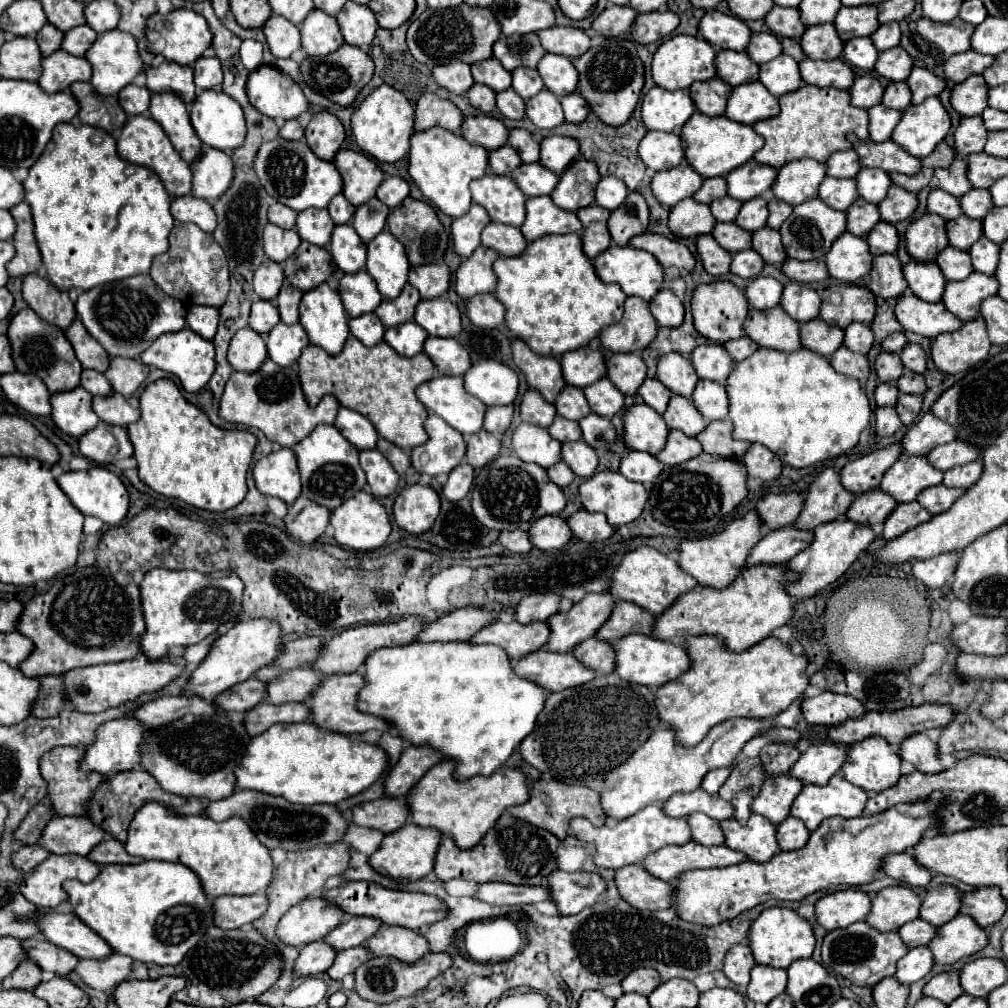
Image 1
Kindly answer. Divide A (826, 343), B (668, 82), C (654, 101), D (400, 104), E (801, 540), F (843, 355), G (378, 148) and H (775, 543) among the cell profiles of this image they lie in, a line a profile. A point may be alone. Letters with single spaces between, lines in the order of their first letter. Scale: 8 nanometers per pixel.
A
B
C
D G
E H
F

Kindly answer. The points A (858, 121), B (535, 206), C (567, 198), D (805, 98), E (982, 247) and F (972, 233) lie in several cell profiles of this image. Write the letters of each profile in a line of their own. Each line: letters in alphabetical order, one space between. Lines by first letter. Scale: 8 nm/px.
A D
B
C
E
F

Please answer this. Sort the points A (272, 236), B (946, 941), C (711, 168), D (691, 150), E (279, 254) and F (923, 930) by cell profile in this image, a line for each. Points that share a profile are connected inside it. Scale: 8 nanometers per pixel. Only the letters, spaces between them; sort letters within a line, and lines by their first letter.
A E
B
C D
F

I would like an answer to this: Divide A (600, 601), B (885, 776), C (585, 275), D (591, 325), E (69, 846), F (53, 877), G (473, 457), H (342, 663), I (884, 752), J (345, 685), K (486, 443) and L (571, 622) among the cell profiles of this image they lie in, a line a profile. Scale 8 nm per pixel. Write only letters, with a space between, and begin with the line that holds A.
A L
B I
C D
E
F
G K
H
J

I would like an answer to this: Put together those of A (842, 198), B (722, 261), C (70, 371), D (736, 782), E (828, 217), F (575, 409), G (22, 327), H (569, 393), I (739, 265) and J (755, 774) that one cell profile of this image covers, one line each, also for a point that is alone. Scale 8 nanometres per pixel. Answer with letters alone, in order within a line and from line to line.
A
B
C G
D J
E
F H
I

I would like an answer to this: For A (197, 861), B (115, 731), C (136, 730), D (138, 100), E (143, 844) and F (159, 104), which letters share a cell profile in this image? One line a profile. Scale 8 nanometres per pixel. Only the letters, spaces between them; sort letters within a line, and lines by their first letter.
A E
B C
D
F

